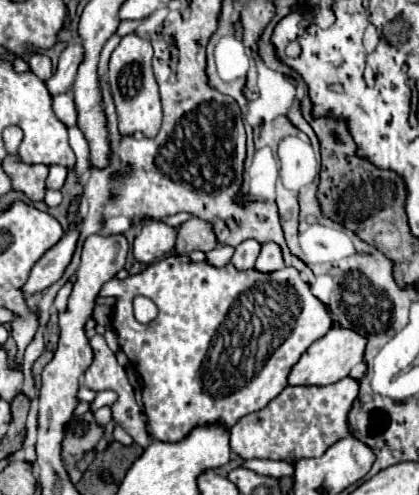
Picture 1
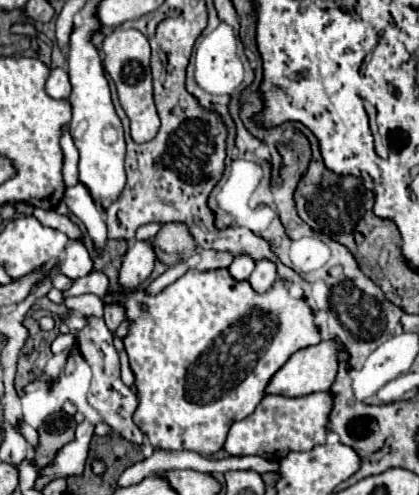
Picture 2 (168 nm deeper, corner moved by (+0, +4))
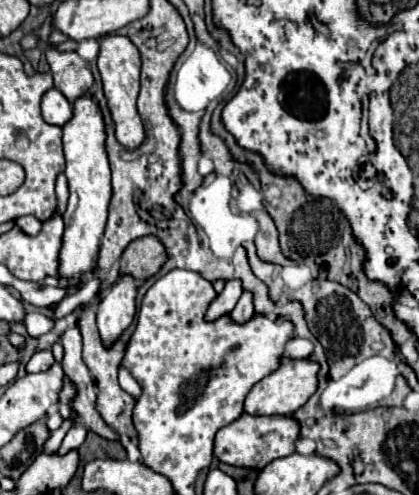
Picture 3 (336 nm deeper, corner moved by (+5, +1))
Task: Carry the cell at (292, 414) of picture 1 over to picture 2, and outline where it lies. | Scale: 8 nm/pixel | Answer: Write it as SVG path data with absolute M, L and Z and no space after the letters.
M313 392L307 396L287 398L281 394L269 394L261 400L255 412L239 422L231 424L229 436L225 440L225 450L231 456L257 454L271 460L281 460L293 450L313 450L319 444L325 444L329 434L329 416L333 410L333 394Z

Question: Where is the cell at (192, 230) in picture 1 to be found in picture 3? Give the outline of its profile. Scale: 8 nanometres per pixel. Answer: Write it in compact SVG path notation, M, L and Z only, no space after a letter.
M152 235L144 239L132 241L122 257L120 257L120 275L132 275L136 281L144 281L160 271L164 263L164 247L152 239Z

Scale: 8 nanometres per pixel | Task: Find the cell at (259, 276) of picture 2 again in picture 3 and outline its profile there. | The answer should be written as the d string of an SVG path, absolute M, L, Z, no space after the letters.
M248 291L242 293L240 301L236 303L236 307L230 311L230 321L234 323L248 323L252 319L252 295L248 295Z

